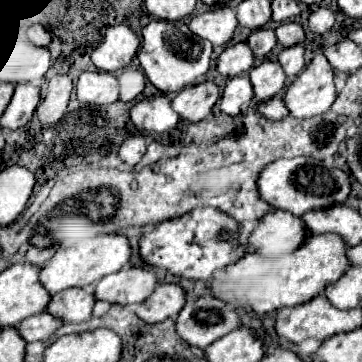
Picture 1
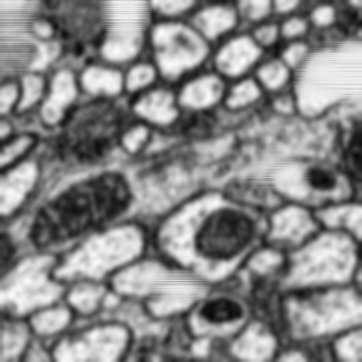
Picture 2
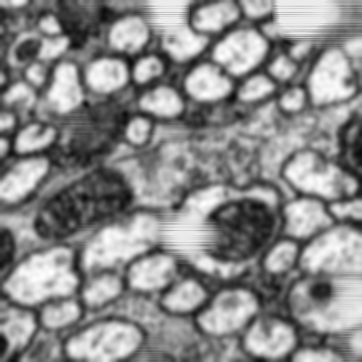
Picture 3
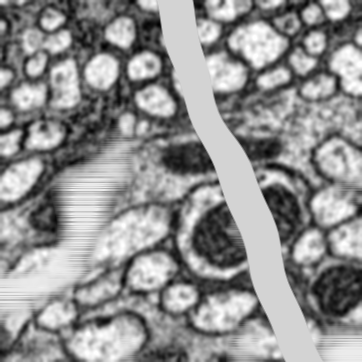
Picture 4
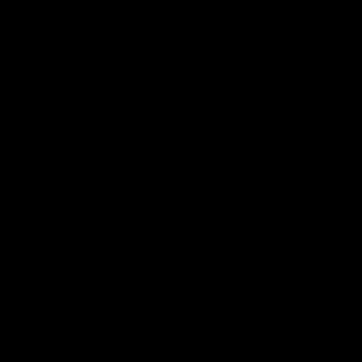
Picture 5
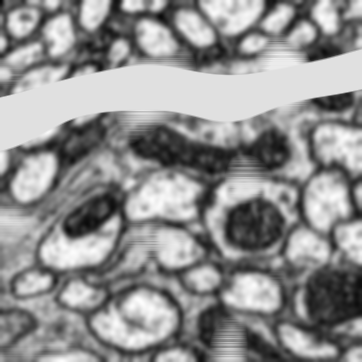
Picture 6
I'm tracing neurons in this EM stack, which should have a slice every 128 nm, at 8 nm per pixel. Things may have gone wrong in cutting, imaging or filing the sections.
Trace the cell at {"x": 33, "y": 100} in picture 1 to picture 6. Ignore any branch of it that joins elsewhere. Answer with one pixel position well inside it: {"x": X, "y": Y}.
{"x": 22, "y": 22}

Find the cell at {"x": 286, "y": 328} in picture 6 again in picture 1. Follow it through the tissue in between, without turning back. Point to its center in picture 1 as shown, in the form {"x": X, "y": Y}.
{"x": 240, "y": 350}

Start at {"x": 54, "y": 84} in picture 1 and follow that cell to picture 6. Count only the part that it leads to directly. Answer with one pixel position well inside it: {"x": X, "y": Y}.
{"x": 59, "y": 31}

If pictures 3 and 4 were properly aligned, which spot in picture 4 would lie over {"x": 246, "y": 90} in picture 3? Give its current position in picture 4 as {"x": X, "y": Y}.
{"x": 260, "y": 85}

